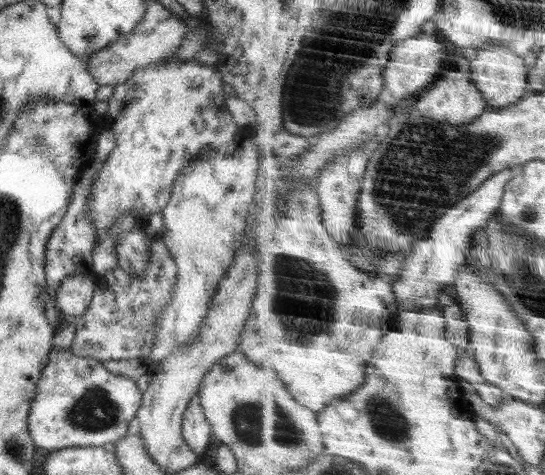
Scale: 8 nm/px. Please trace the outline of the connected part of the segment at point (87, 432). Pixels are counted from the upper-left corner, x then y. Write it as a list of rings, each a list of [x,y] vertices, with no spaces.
[[[53,349],[29,402],[29,435],[42,451],[76,447],[110,447],[135,424],[142,393],[135,380],[109,372],[100,360]]]

